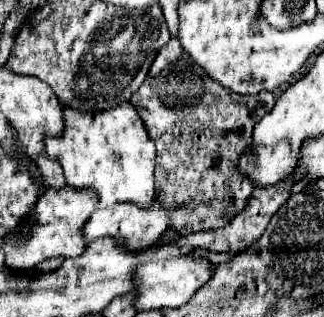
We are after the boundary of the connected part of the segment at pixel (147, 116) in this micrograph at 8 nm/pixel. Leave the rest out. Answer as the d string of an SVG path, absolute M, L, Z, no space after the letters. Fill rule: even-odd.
M170 39L162 47L162 51L158 51L158 57L150 67L150 73L146 75L146 81L130 99L138 115L146 123L148 135L154 139L158 149L156 199L166 203L180 203L180 209L172 215L172 229L176 229L180 235L188 235L192 231L202 229L220 229L246 207L246 201L252 195L254 185L250 185L250 181L246 181L246 177L238 173L238 157L242 157L242 153L250 153L252 129L264 115L264 109L256 109L252 99L254 97L232 93L220 87L218 83L210 81L204 69L194 65L194 61L182 51L176 39Z

